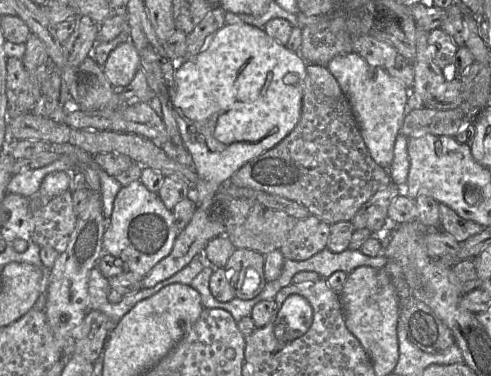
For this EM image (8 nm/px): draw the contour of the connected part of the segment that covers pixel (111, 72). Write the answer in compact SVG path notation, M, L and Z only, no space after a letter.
M126 41L109 54L103 73L113 88L119 88L129 85L139 68L140 56L133 43Z

